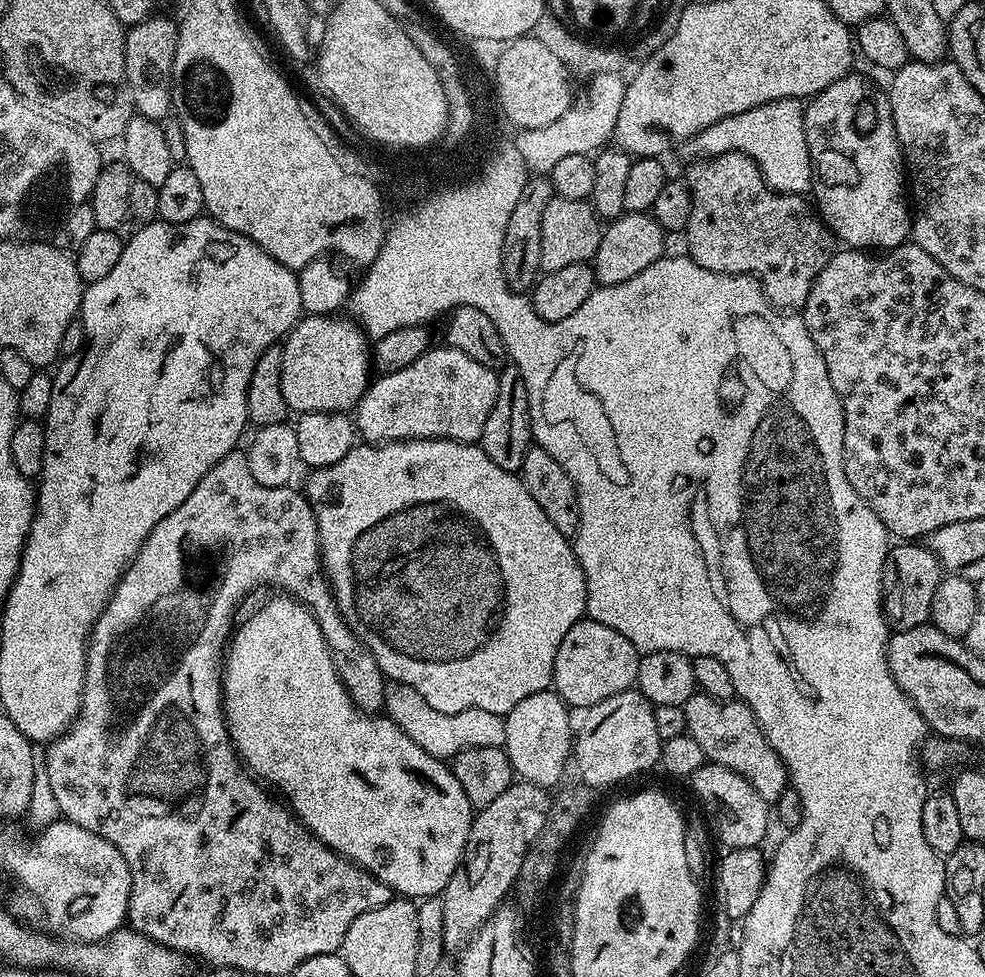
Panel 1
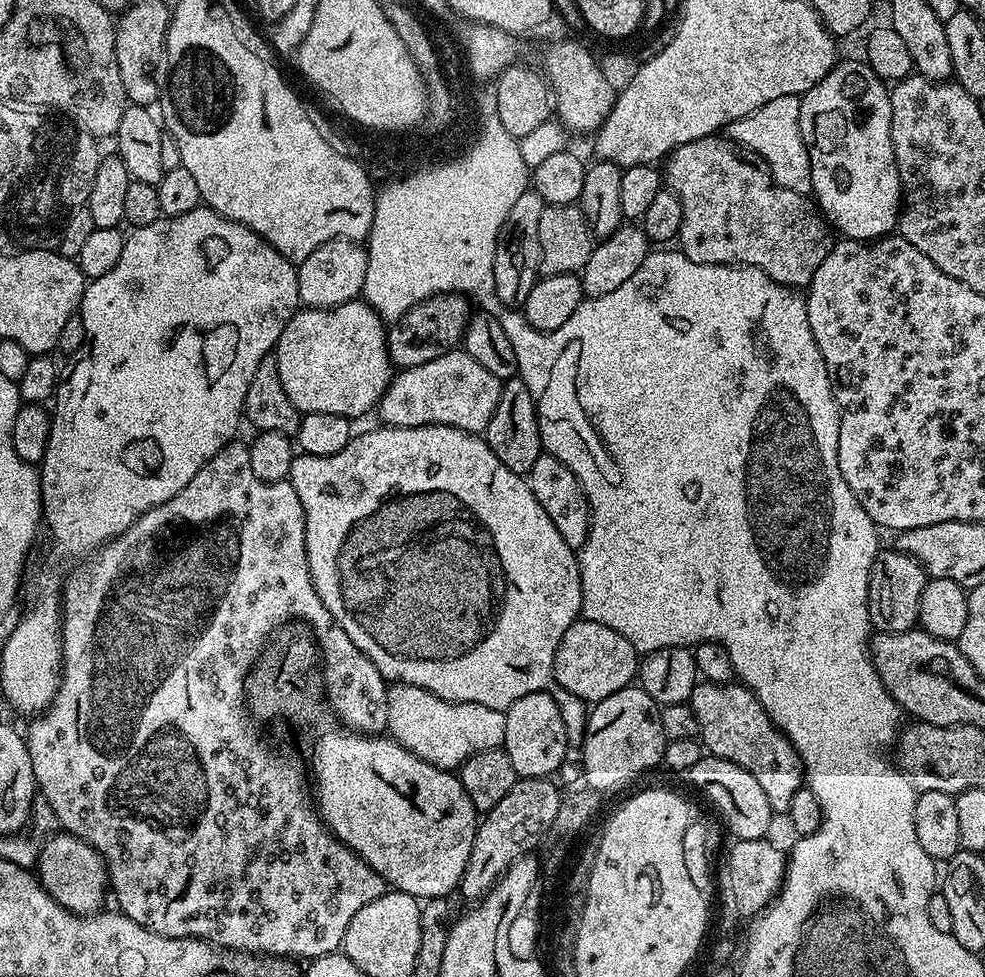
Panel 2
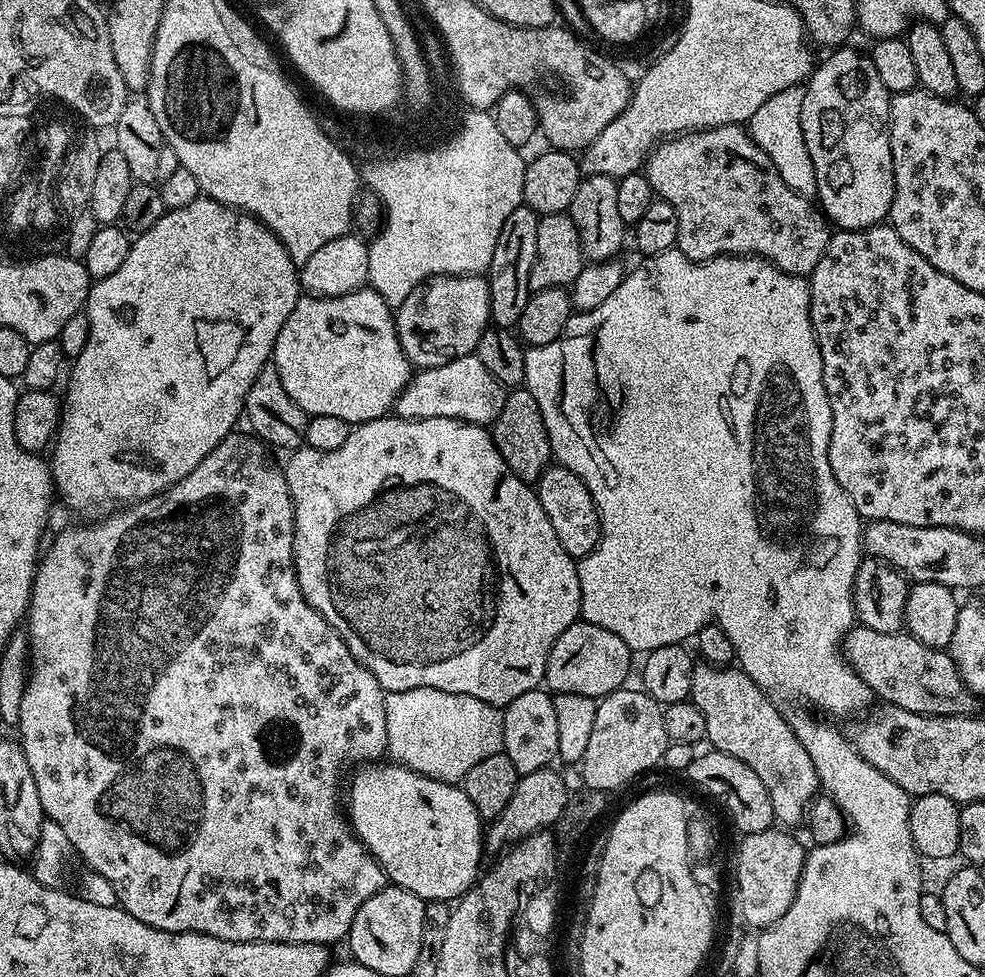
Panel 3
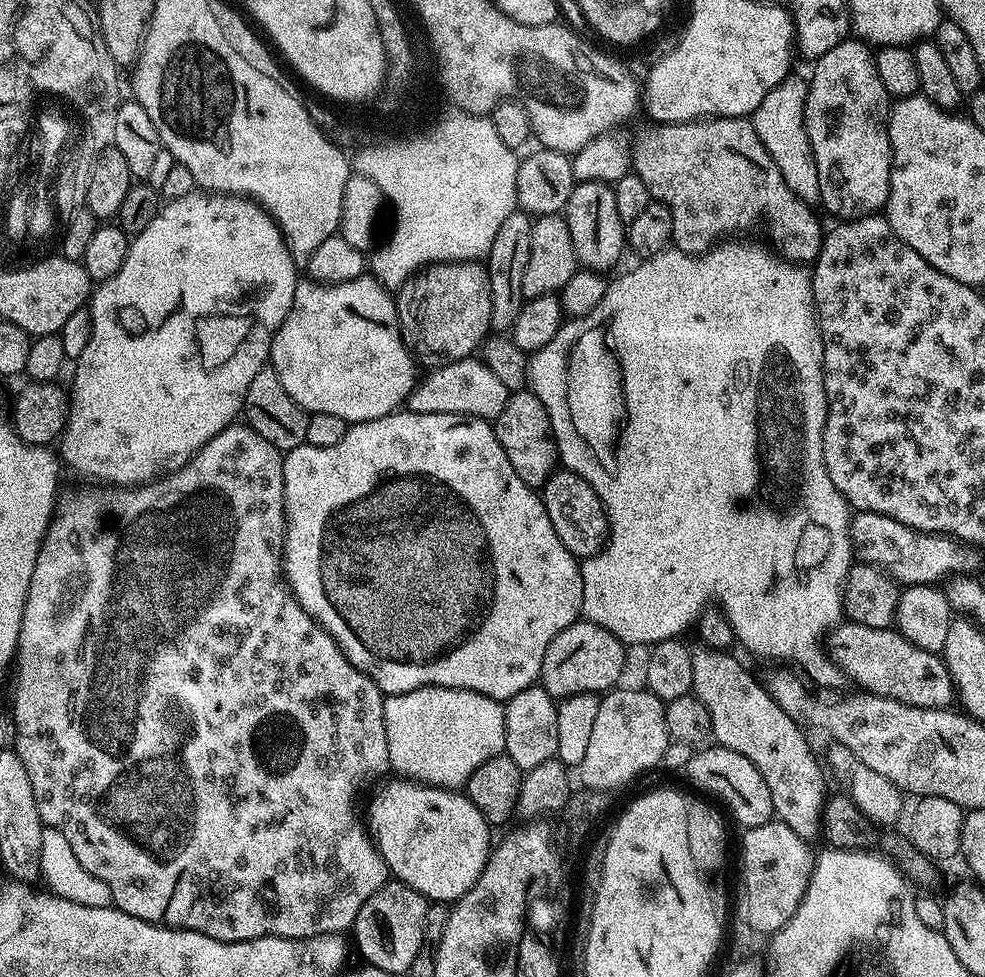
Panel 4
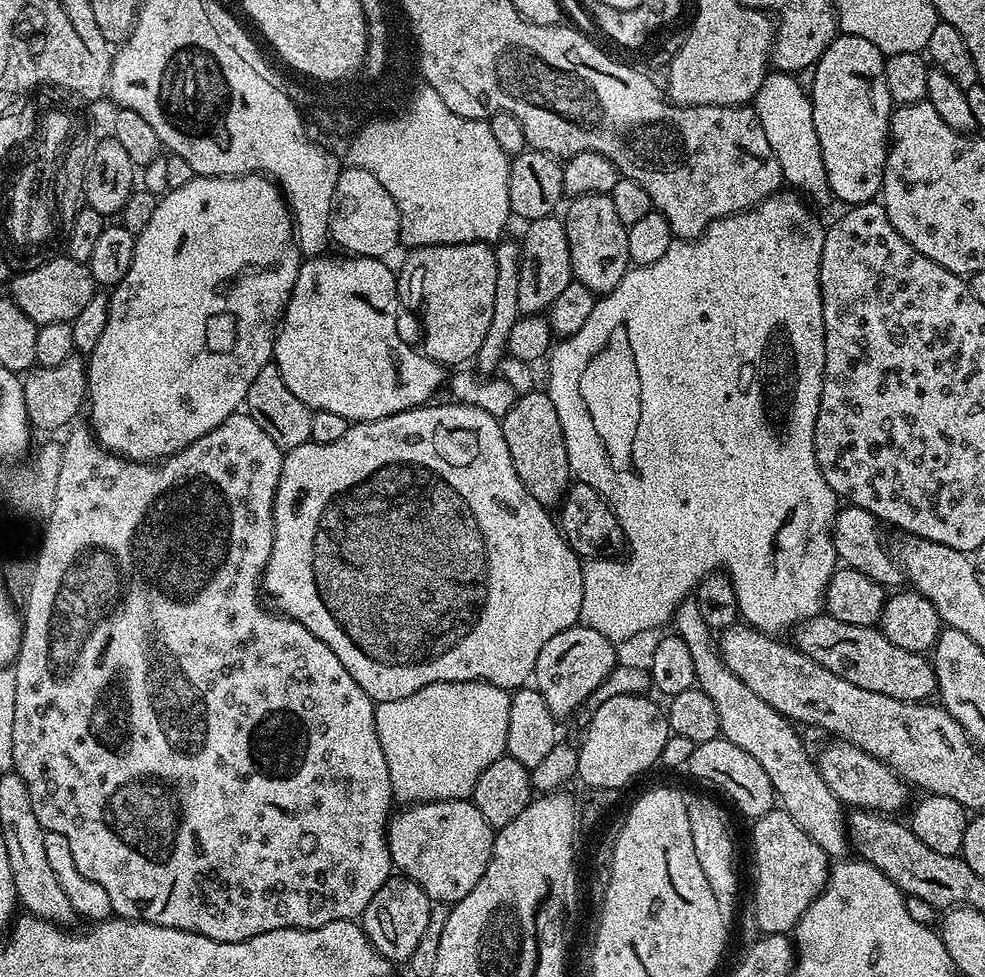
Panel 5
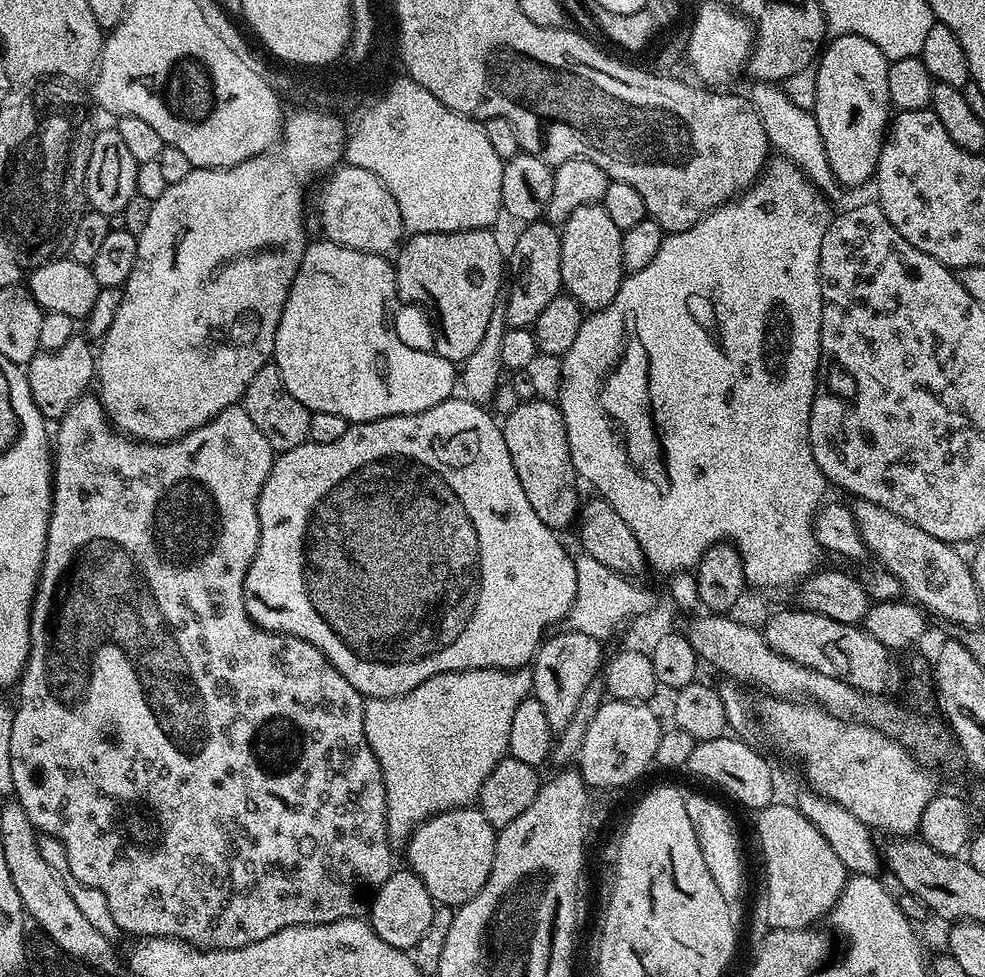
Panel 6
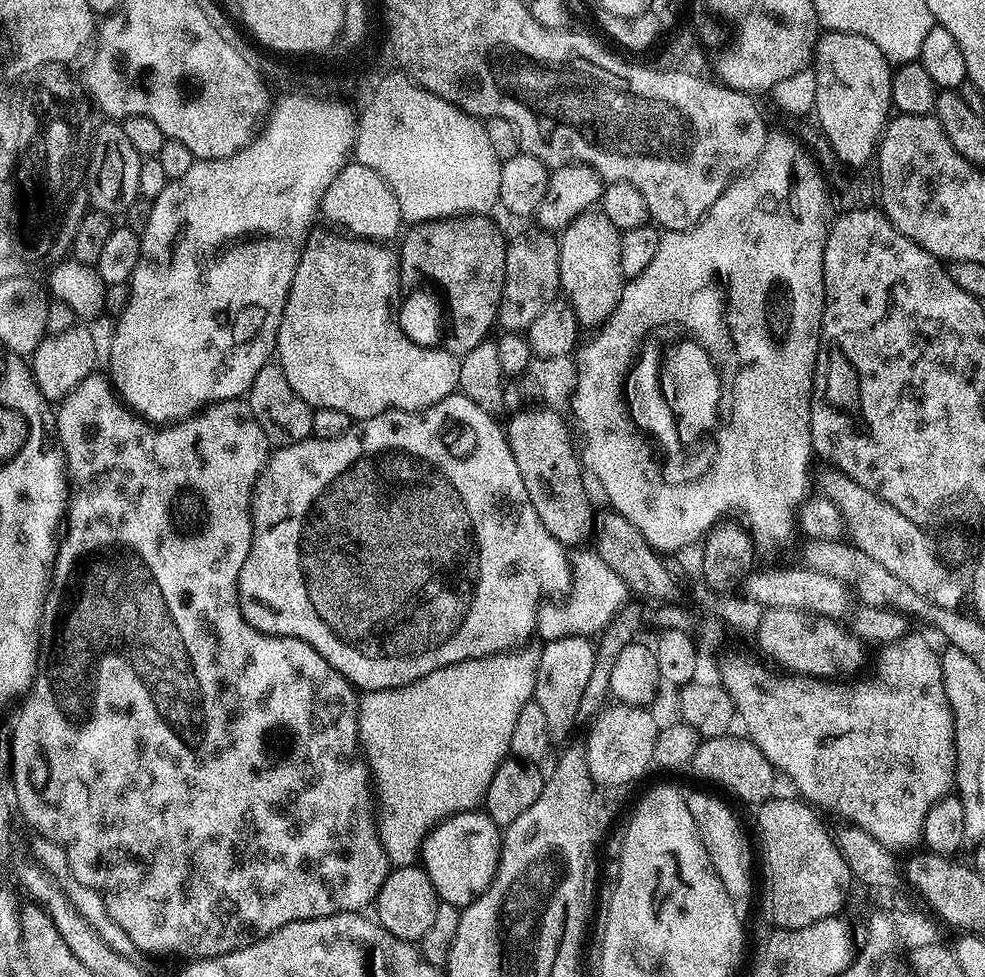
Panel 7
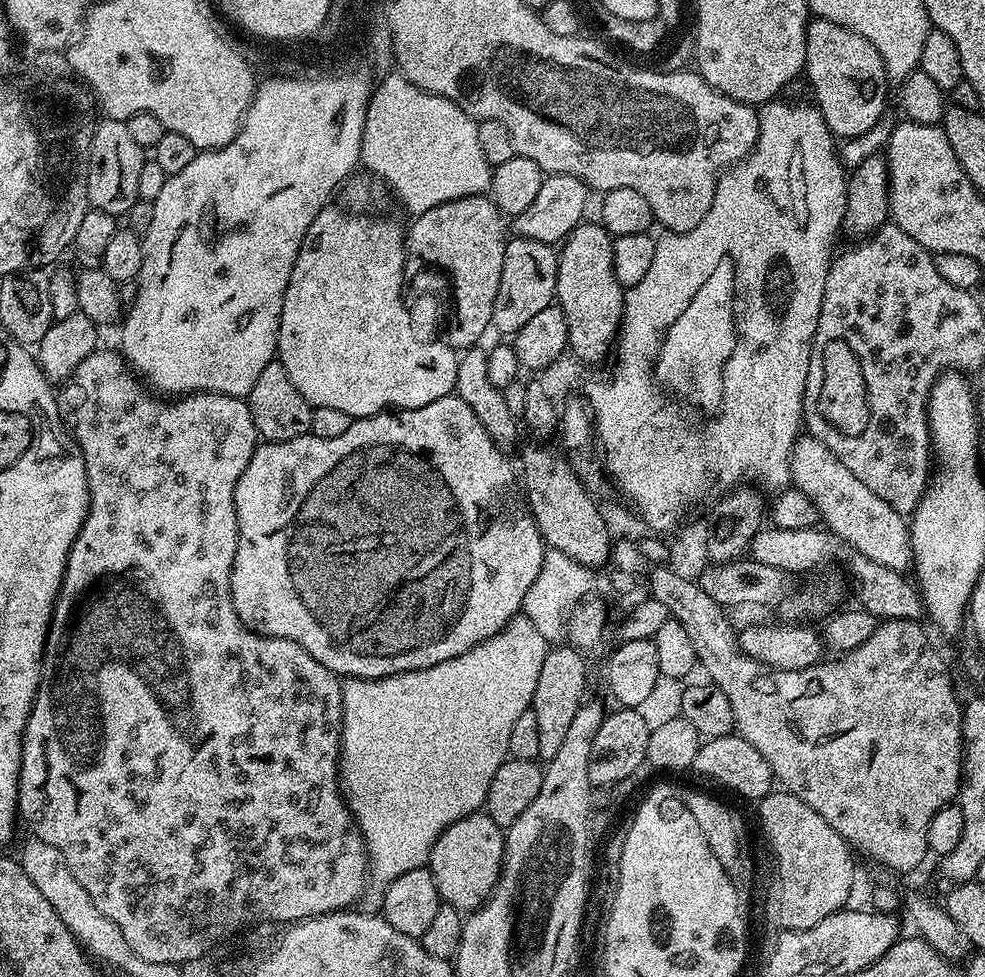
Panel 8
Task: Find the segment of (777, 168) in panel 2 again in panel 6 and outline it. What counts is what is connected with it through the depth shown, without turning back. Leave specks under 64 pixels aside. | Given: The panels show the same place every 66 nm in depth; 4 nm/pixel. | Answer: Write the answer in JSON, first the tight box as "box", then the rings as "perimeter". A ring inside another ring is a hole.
{"box":[750,82,874,213],"perimeter":[[[756,82],[751,85],[750,99],[752,105],[758,110],[762,118],[762,126],[768,135],[769,145],[776,148],[777,153],[783,154],[791,160],[796,167],[804,171],[804,175],[817,192],[824,195],[825,200],[837,213],[846,210],[854,210],[858,206],[869,203],[873,199],[874,192],[871,187],[861,186],[858,188],[846,188],[838,183],[836,175],[830,170],[830,162],[826,158],[826,146],[822,142],[822,134],[818,130],[818,122],[811,111],[808,112],[800,104],[795,104],[786,93],[783,92],[781,85],[776,82]]]}

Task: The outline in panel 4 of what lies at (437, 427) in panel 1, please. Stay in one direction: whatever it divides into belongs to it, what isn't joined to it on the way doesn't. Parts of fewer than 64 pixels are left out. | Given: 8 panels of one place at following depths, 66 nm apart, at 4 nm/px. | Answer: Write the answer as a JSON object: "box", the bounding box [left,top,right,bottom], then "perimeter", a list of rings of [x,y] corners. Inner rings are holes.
{"box":[406,358,510,422],"perimeter":[[[469,358],[453,364],[442,364],[431,369],[428,377],[421,379],[412,389],[406,404],[413,412],[426,414],[466,414],[492,422],[502,414],[510,393],[502,381],[484,364],[483,359]]]}

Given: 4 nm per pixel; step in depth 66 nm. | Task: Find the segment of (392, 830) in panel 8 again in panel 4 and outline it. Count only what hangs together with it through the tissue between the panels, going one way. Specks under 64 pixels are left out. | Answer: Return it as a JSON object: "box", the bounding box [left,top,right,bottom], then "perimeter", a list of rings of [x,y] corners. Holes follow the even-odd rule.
{"box":[384,684,504,789],"perimeter":[[[429,684],[427,688],[388,696],[384,721],[391,771],[429,788],[463,789],[484,762],[504,752],[504,704],[474,690]]]}

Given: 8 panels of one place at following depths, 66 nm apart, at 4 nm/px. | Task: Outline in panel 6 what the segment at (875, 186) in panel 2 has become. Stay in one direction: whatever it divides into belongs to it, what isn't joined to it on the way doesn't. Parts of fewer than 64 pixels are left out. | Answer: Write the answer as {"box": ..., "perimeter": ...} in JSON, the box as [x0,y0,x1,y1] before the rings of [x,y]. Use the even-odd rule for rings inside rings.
{"box":[814,34,890,188],"perimeter":[[[836,34],[827,41],[815,65],[814,115],[826,146],[830,170],[838,183],[846,188],[867,185],[876,175],[876,163],[890,124],[889,63],[888,57],[878,50],[874,42],[861,36]]]}

